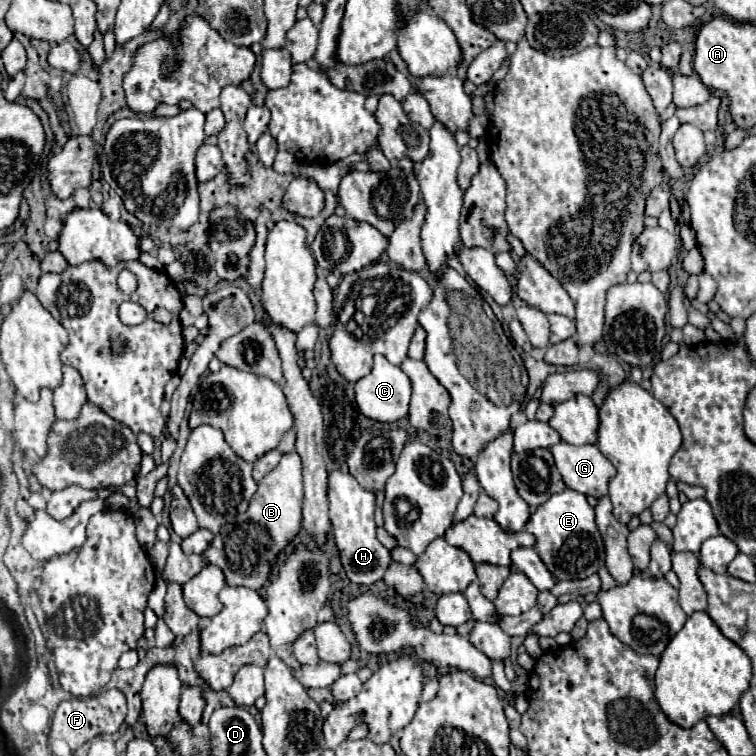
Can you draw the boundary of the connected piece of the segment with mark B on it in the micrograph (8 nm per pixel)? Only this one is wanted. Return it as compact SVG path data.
M283 454L277 468L273 468L261 482L251 498L247 516L237 516L233 524L225 524L223 532L215 534L211 548L203 554L207 564L215 564L225 572L229 586L247 586L253 590L263 588L267 582L271 564L283 546L301 528L301 504L303 504L303 468L299 454Z

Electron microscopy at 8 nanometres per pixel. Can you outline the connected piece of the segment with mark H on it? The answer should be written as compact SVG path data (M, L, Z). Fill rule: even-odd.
M331 472L329 474L329 518L333 524L333 536L335 544L339 548L341 564L345 568L345 574L351 582L361 586L371 586L379 580L383 580L385 570L391 564L391 552L377 540L375 534L375 494L361 488L359 482L345 472Z

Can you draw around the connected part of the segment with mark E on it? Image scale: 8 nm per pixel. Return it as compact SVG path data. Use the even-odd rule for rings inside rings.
M565 488L563 492L551 496L533 512L525 530L537 538L535 550L557 580L587 578L605 564L603 538L595 524L595 510L581 492Z

